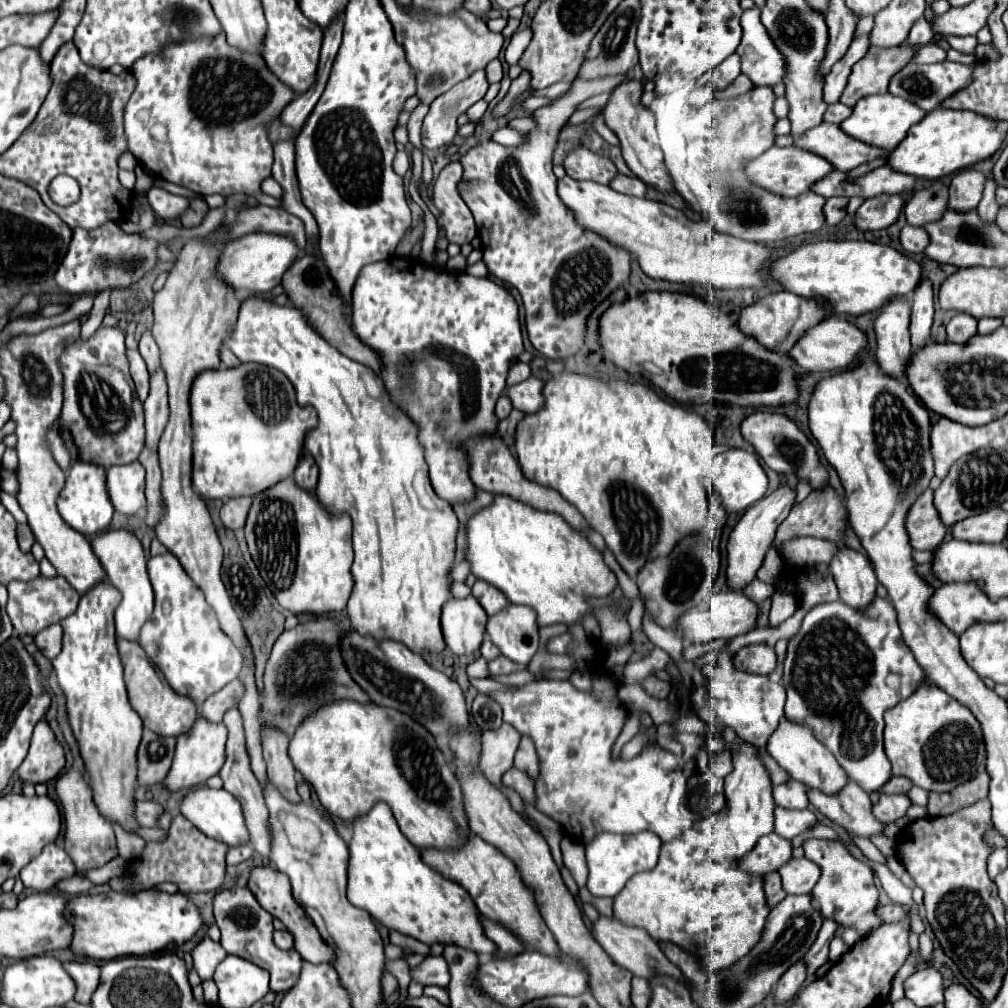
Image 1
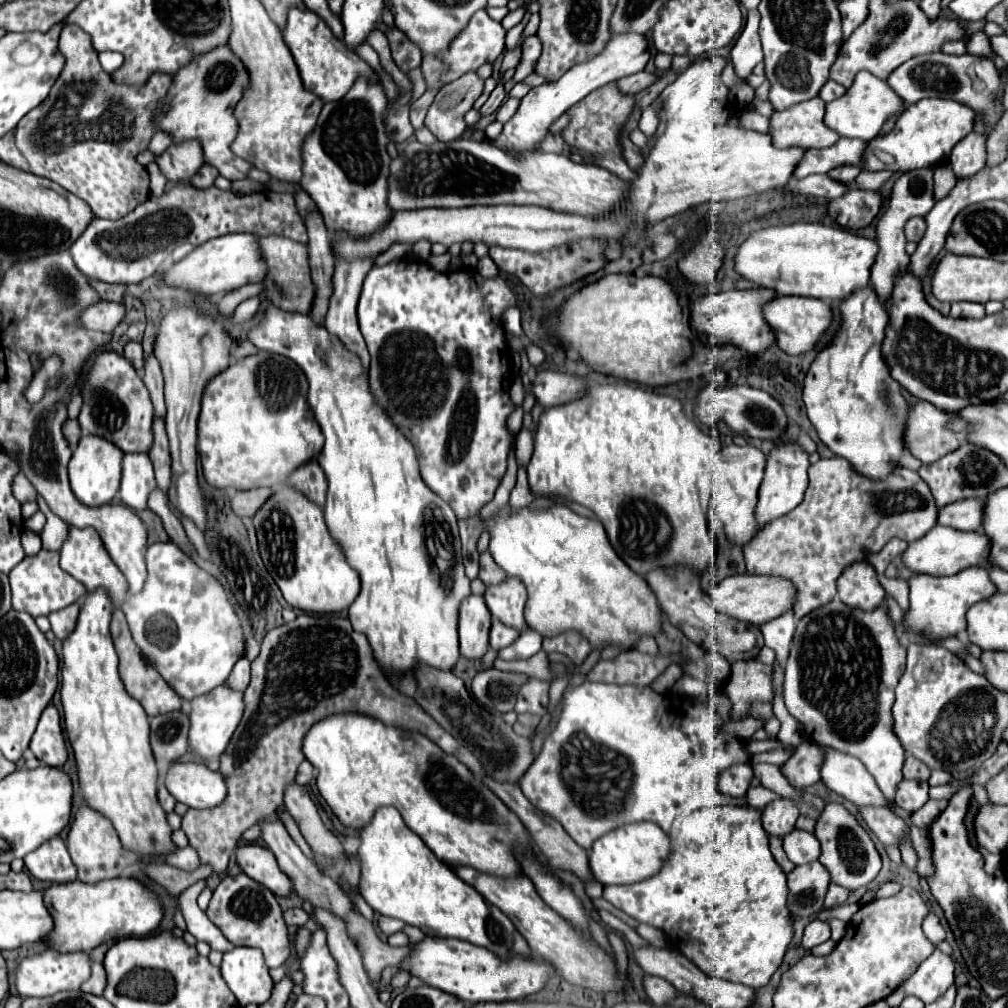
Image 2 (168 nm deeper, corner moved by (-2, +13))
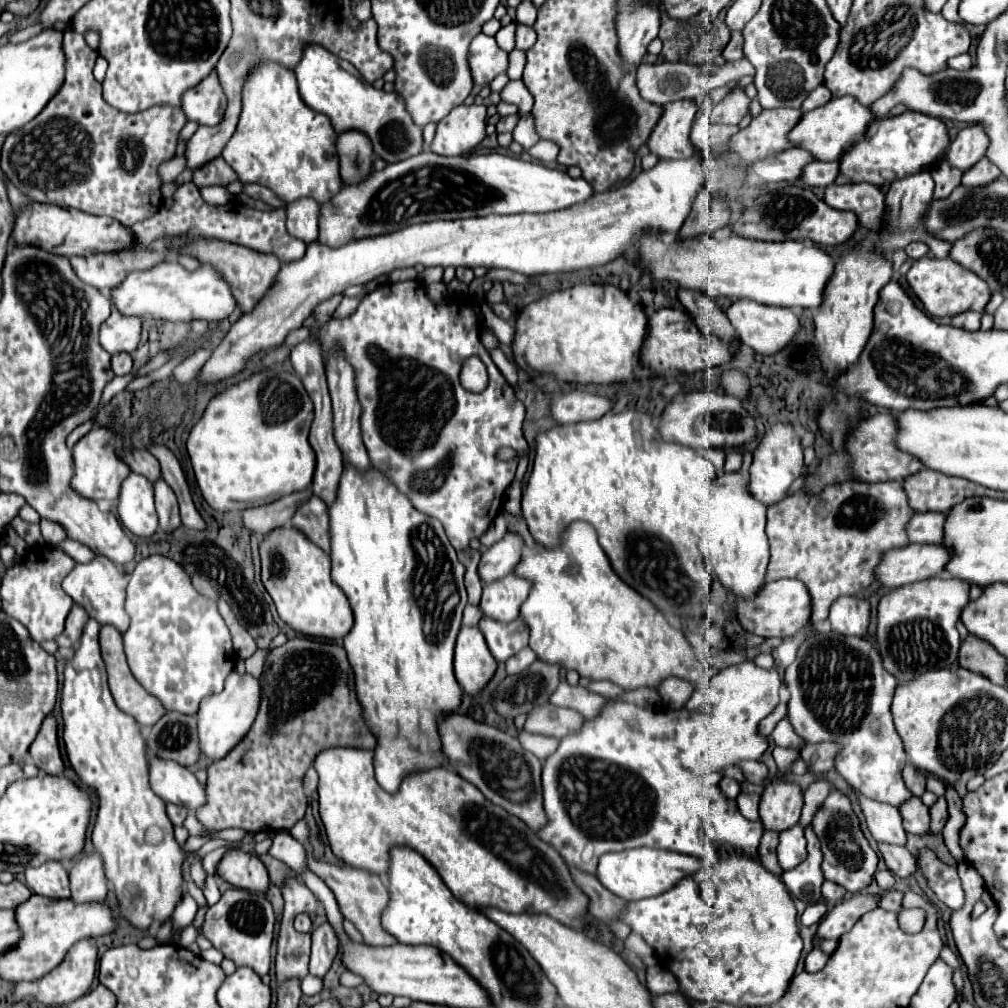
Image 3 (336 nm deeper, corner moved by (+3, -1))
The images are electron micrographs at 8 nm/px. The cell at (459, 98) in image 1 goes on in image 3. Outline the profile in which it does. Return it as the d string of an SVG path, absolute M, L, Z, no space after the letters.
M458 105L438 121L430 149L436 155L462 155L484 139L486 105Z

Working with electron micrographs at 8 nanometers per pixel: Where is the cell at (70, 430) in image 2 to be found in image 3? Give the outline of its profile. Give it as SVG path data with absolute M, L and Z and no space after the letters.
M86 421L86 423L82 423L82 425L78 425L70 435L68 435L68 439L66 439L66 445L72 449L88 431L92 429L92 421Z

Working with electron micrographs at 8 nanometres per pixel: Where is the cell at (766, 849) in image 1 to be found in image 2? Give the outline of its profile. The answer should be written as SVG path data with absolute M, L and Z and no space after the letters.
M779 797L777 801L765 805L765 809L761 811L763 829L769 835L777 835L777 837L785 837L787 833L791 833L797 817L799 817L799 809L789 797Z

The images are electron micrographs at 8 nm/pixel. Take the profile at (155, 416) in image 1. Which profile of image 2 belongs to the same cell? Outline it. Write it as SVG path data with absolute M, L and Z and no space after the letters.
M153 421L153 447L149 451L149 457L155 467L155 479L159 489L167 495L169 491L169 477L171 477L171 455L169 455L169 441L165 433L165 423L163 421Z

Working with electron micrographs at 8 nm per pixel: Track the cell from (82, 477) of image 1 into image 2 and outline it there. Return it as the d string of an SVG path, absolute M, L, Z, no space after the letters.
M83 435L79 439L79 445L73 451L73 457L69 461L69 481L71 489L77 495L77 499L89 507L99 507L105 503L111 503L115 493L119 491L121 481L121 459L125 453L117 449L117 445L109 445L109 441L101 441L101 437L89 437Z

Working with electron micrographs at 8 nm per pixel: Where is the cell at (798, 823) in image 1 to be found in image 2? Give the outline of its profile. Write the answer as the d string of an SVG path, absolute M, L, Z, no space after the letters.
M757 785L757 787L749 787L747 791L747 803L755 809L763 809L767 803L771 803L773 799L777 799L779 795L775 795L771 789L763 787L763 785Z

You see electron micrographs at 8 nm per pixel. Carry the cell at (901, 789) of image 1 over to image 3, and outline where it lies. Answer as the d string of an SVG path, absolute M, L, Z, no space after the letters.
M910 763L904 767L904 783L906 783L908 791L916 797L920 797L926 791L926 775L922 771L918 771L916 767L912 767Z

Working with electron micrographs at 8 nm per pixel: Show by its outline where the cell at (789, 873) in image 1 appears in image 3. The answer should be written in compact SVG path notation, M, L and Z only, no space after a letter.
M796 825L790 831L780 833L780 845L778 845L778 863L784 871L798 867L806 857L806 839L804 839L804 827Z

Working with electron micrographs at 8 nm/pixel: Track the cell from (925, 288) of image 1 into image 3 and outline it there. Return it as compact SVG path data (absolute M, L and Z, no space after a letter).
M984 157L984 159L980 159L980 163L976 167L972 167L972 171L966 171L962 175L962 187L966 187L966 189L986 187L986 185L998 181L1000 177L1002 177L1002 171Z

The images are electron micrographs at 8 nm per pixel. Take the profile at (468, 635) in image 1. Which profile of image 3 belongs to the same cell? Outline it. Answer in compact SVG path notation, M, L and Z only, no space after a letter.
M462 627L454 655L454 673L460 687L474 695L490 681L494 671L496 661L486 647L482 631L478 627Z

